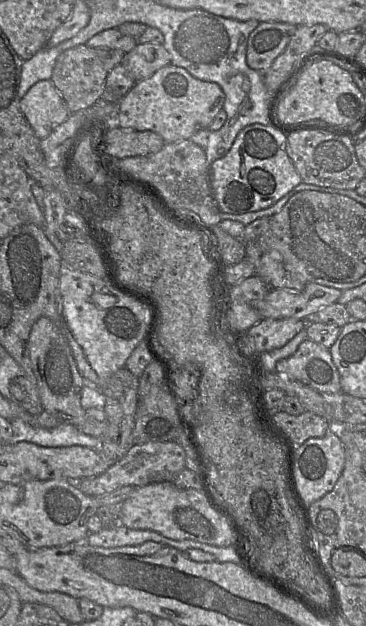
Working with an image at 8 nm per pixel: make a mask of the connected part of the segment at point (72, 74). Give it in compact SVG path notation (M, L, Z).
M85 44L59 55L50 80L61 94L70 113L89 108L100 101L109 72L123 62L125 55L121 50L90 48Z

